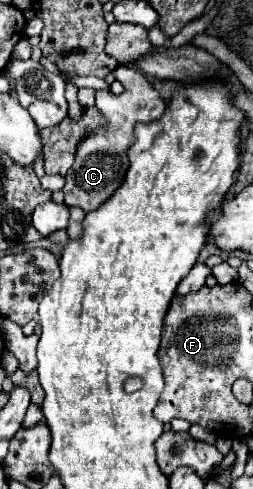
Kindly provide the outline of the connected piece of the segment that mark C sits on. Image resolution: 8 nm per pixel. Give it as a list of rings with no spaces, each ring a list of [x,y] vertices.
[[[118,65],[112,73],[116,80],[126,86],[126,92],[121,93],[120,96],[106,90],[96,92],[96,108],[100,110],[106,126],[96,128],[92,134],[82,138],[76,150],[74,166],[66,174],[64,202],[68,206],[78,206],[84,212],[96,210],[124,182],[124,174],[128,172],[128,146],[132,146],[134,142],[134,126],[140,122],[144,124],[154,122],[166,110],[166,104],[160,98],[160,94],[139,70]]]

